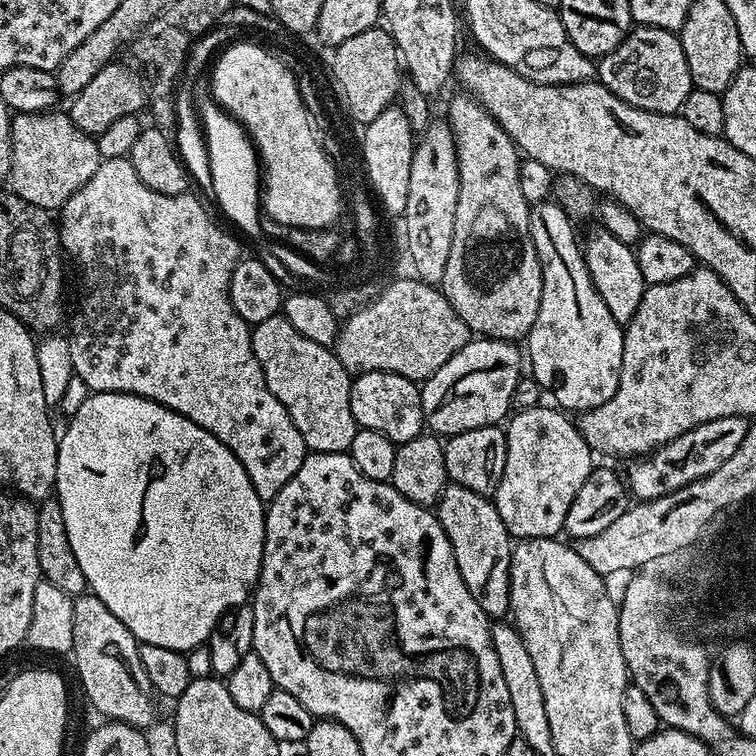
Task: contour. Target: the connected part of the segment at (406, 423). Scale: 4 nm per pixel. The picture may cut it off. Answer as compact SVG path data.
M368 372L357 375L350 390L350 410L359 427L378 430L378 434L386 434L386 438L393 440L397 446L410 442L415 436L421 435L426 428L417 381L407 380L396 373Z

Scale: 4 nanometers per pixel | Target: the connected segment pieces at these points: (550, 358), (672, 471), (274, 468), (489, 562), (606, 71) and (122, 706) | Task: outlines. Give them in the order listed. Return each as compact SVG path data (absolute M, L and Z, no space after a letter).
M549 198L543 204L531 205L530 234L534 242L534 250L540 259L542 270L542 298L538 306L538 318L528 331L526 360L532 363L531 379L537 380L541 389L553 396L561 409L572 414L588 412L592 408L602 406L618 390L620 371L622 370L622 354L624 353L624 328L610 314L606 302L602 302L602 294L594 286L590 274L586 270L586 262L578 239L577 229L572 220Z
M747 416L715 418L674 438L651 454L629 459L628 476L626 472L626 487L629 493L637 501L662 498L666 494L682 490L682 486L690 482L706 478L706 474L714 474L714 470L718 470L718 466L727 462L734 455L734 450L742 446L742 438L746 438L749 423Z
M119 156L113 160L101 160L93 177L82 186L58 212L60 230L60 246L69 261L76 263L80 271L80 325L76 332L78 338L70 339L70 355L73 359L74 375L86 382L89 393L93 392L129 392L135 396L145 396L147 400L158 402L186 418L190 418L198 426L202 426L214 438L218 438L242 462L246 474L250 474L250 482L254 482L254 490L258 490L258 498L270 502L298 474L298 466L302 466L306 449L302 434L298 434L298 426L286 414L286 406L270 394L266 386L266 378L262 374L262 366L258 366L258 358L252 349L252 328L234 310L230 302L230 278L236 265L242 259L240 244L228 232L223 232L212 221L204 204L191 191L182 194L158 194L158 190L150 190L142 178L134 171L131 159Z
M449 483L436 505L436 513L444 533L450 538L455 562L467 590L487 616L496 620L505 617L511 607L509 566L512 559L512 540L495 503L476 491Z
M643 26L633 27L618 47L599 57L598 80L622 102L662 114L679 113L694 87L679 35L665 28Z
M94 595L77 596L72 604L73 646L70 652L76 655L76 672L89 702L109 721L148 730L156 720L157 701L142 666L136 635L109 610L106 602Z

